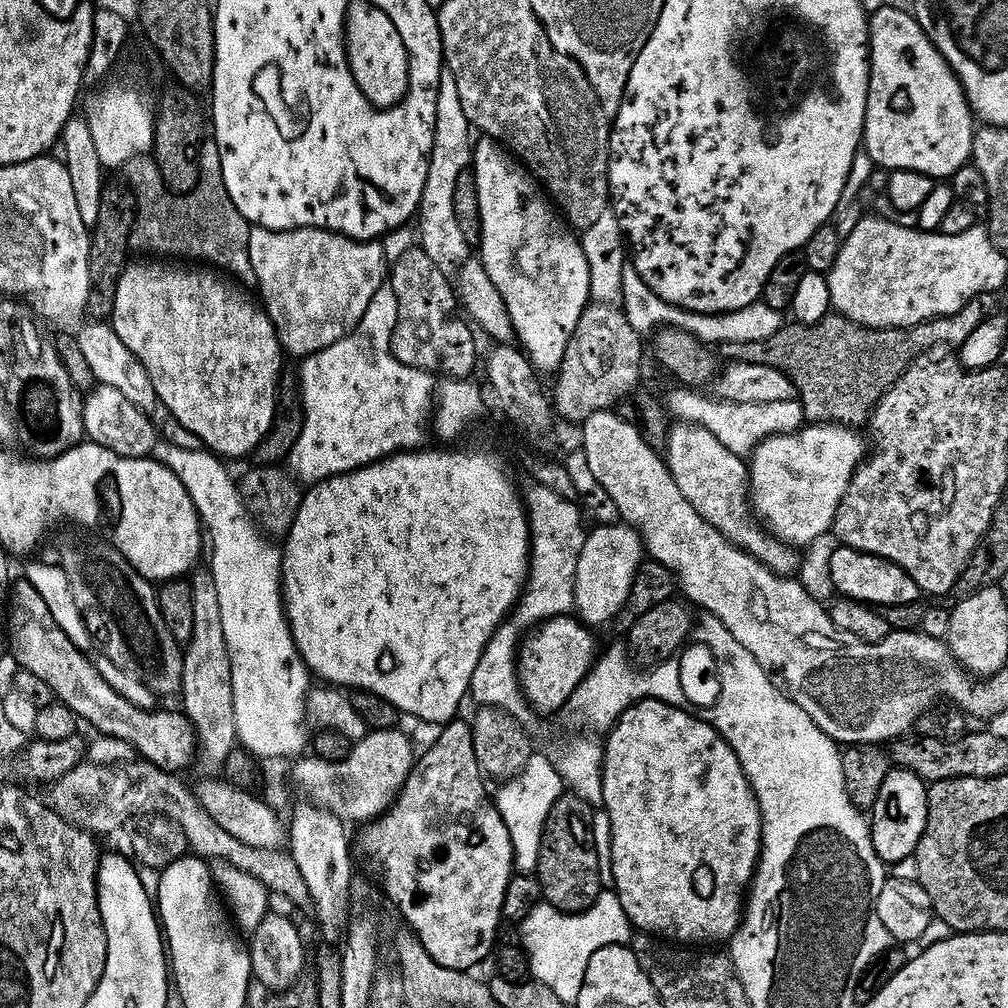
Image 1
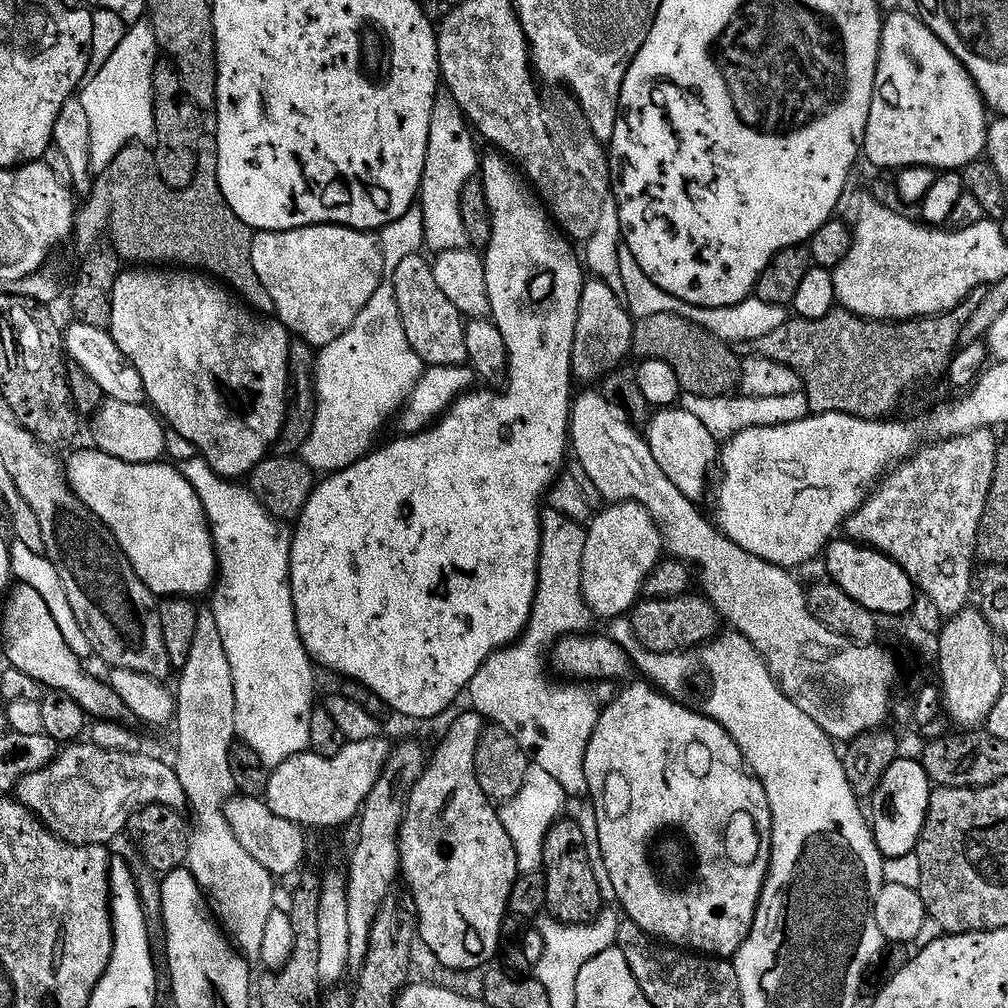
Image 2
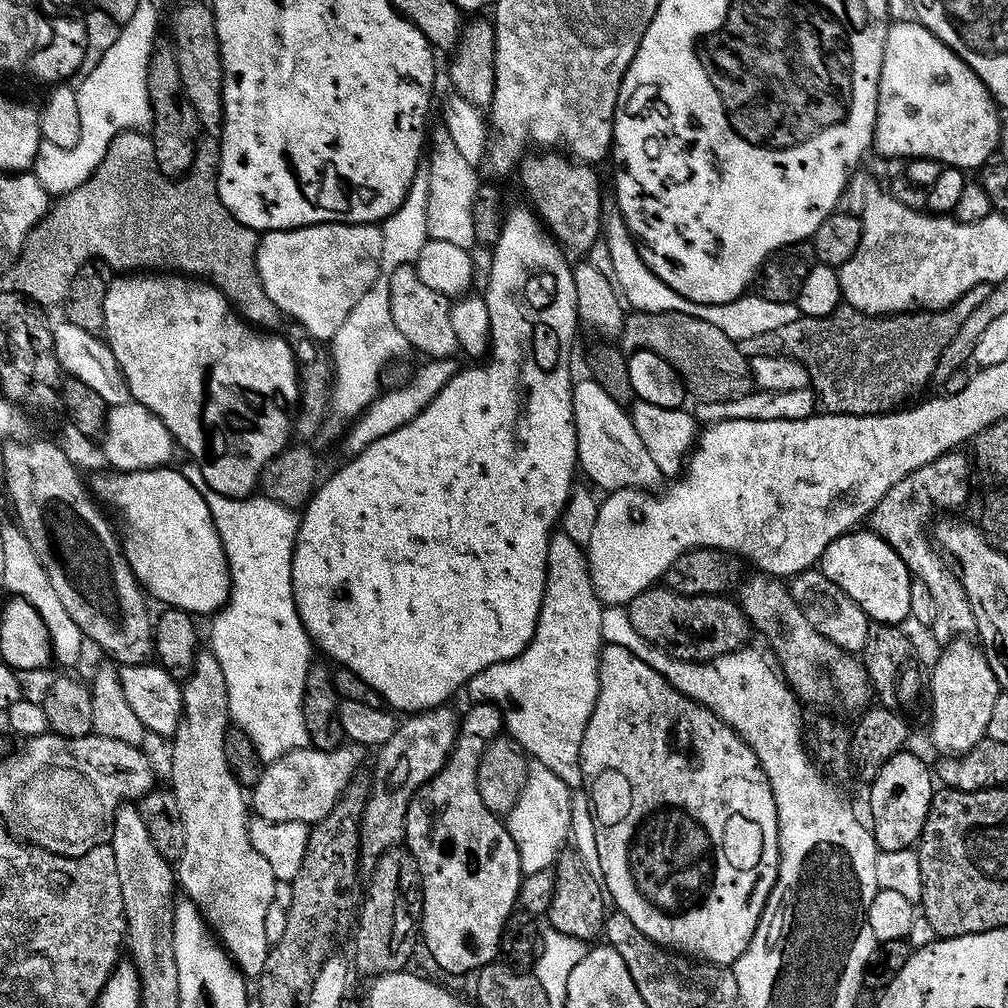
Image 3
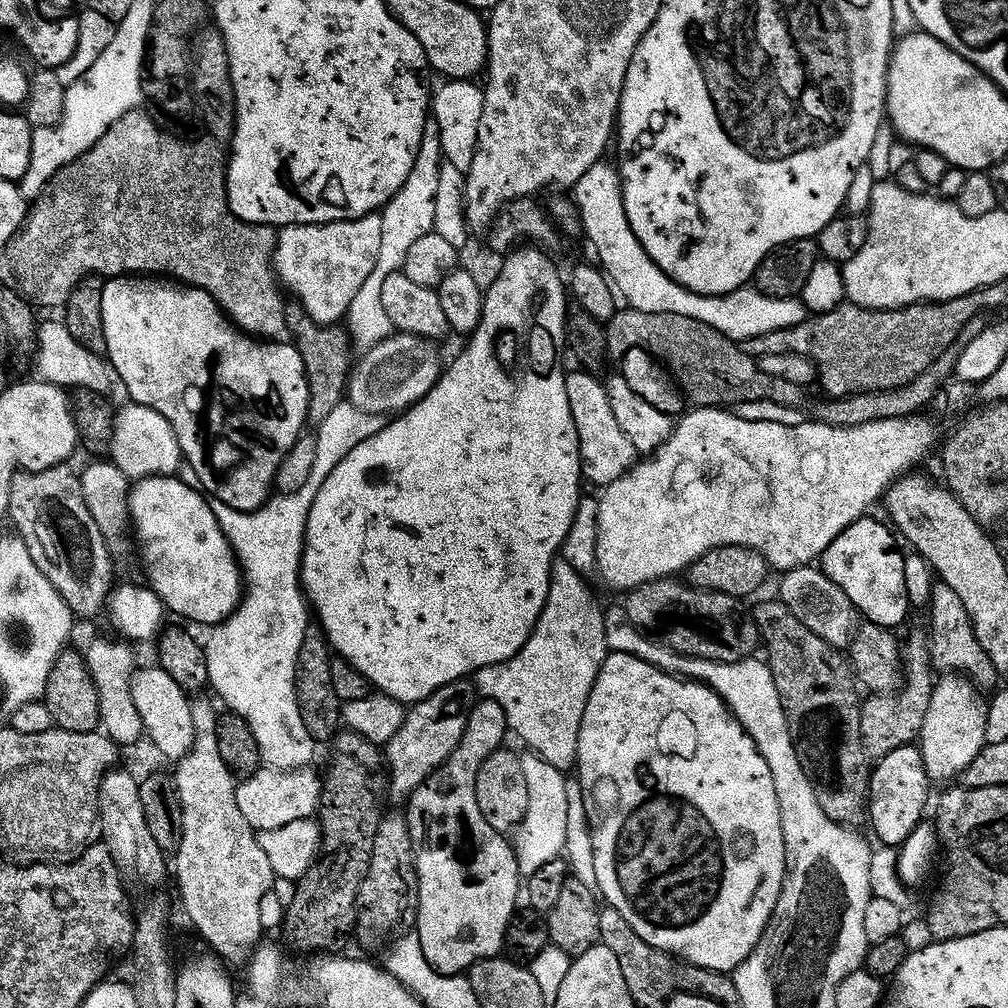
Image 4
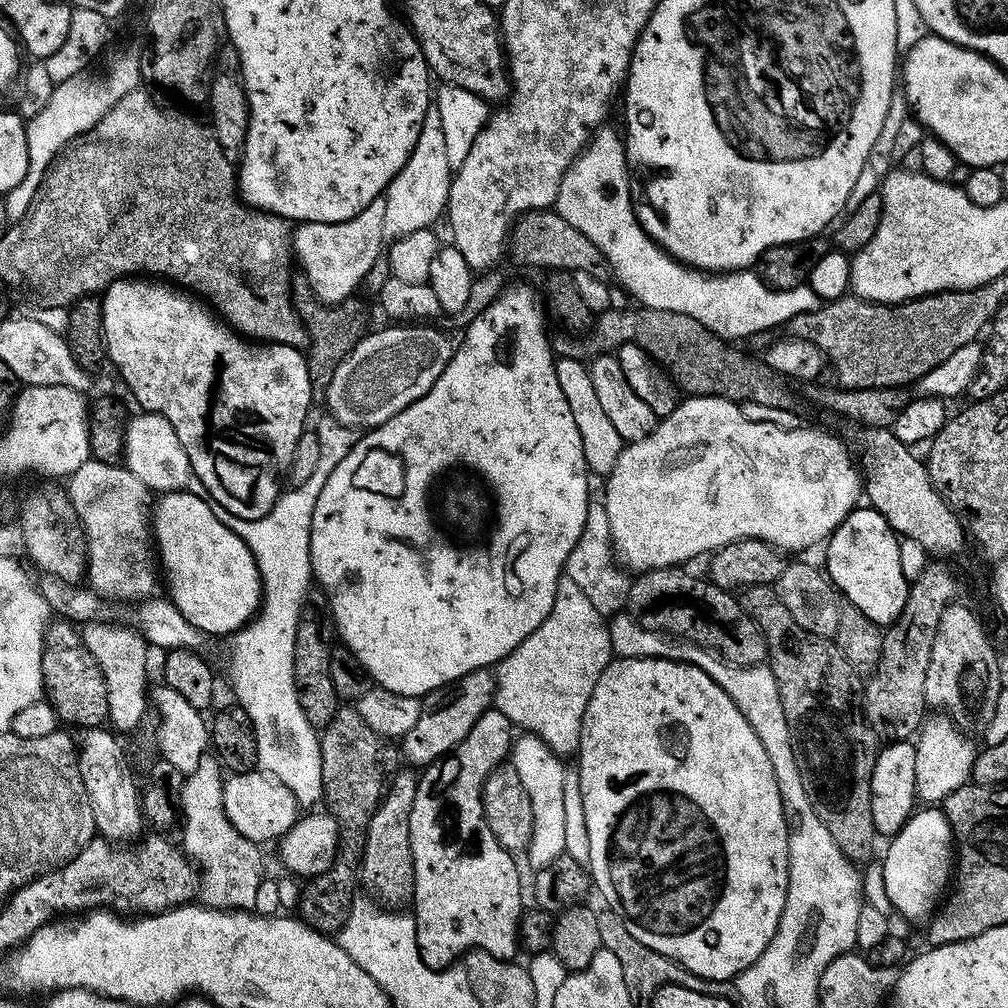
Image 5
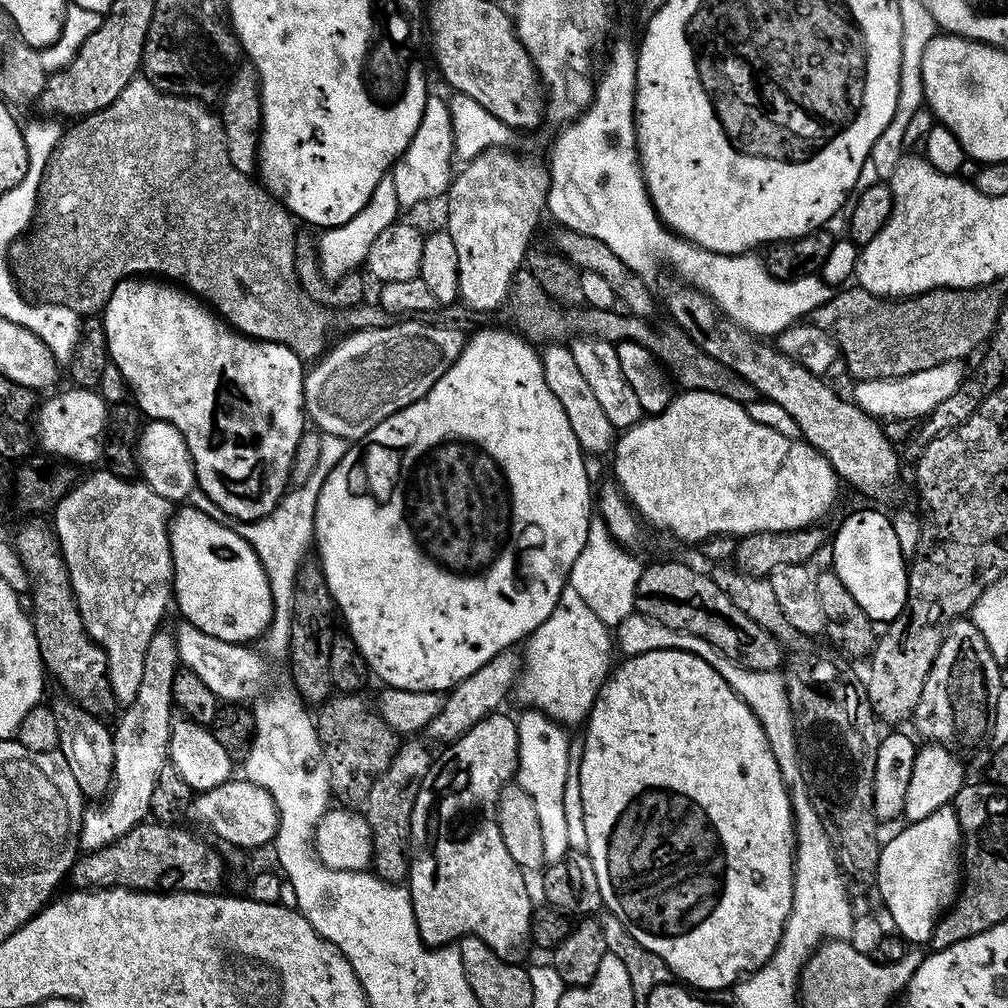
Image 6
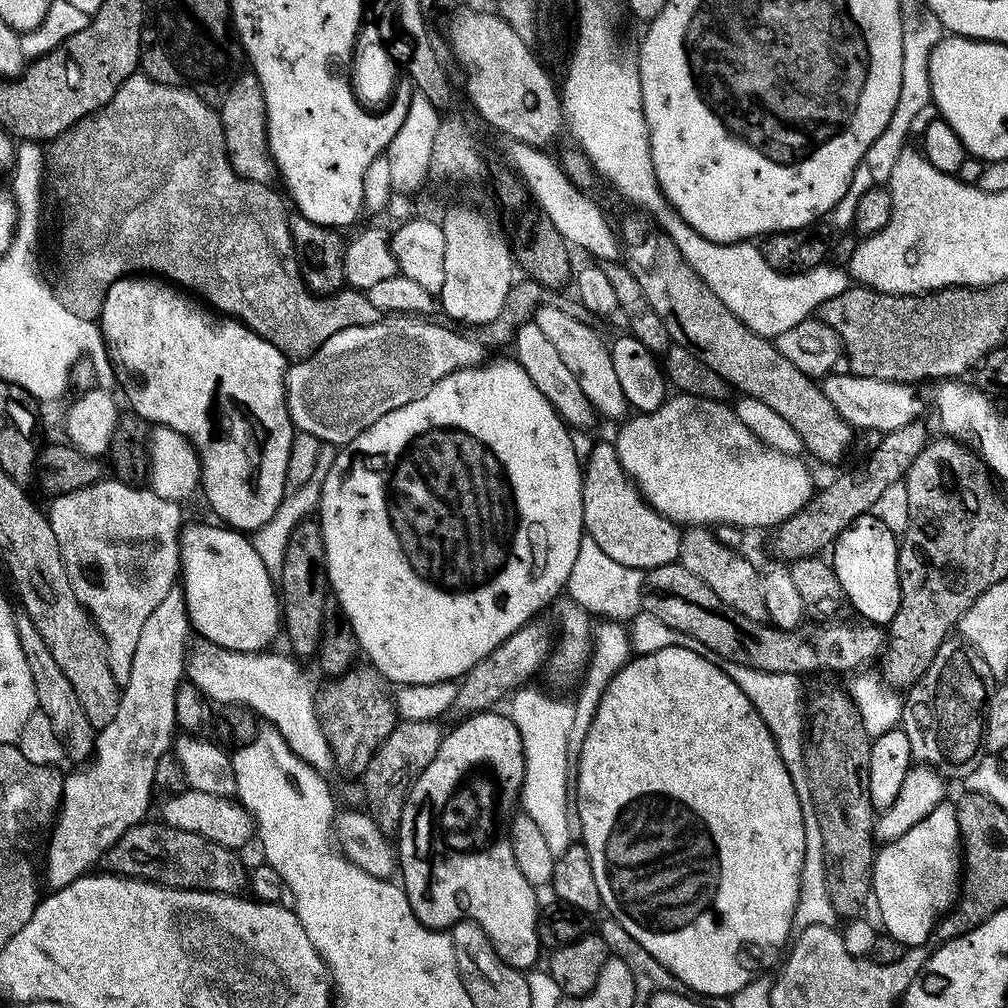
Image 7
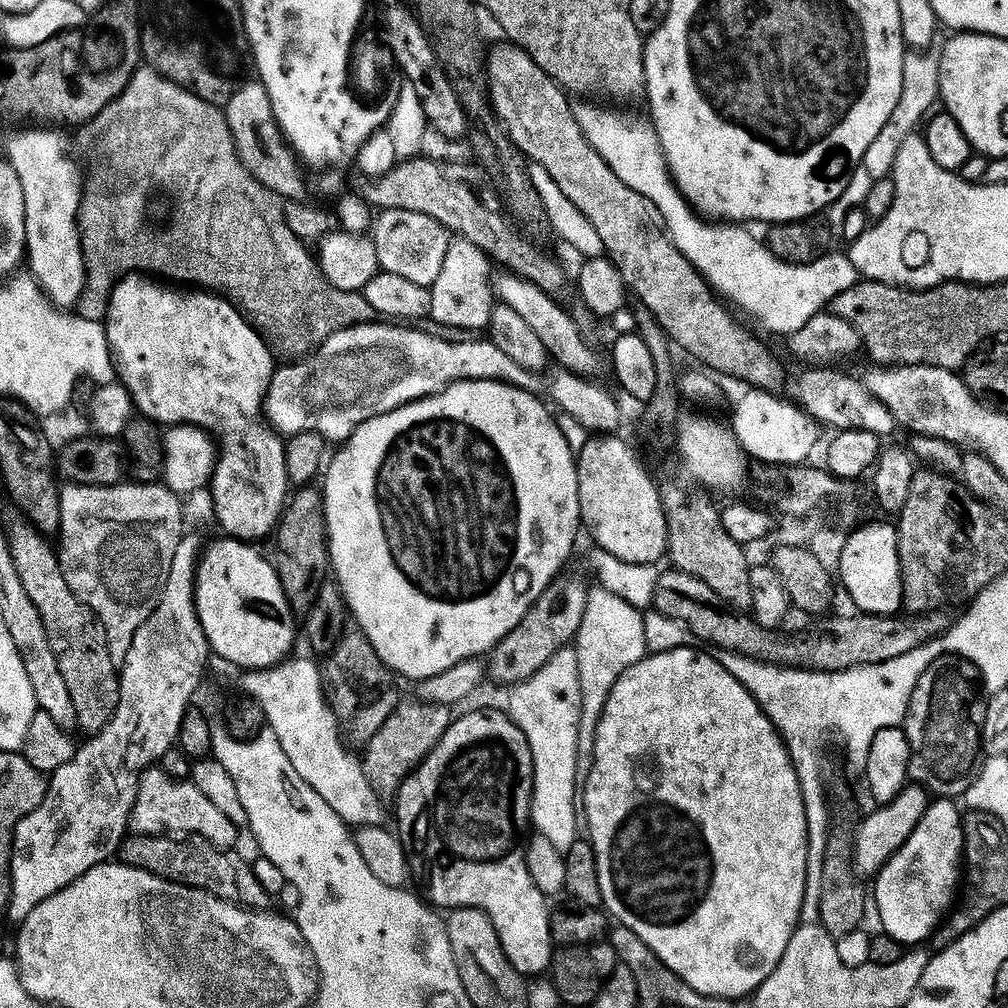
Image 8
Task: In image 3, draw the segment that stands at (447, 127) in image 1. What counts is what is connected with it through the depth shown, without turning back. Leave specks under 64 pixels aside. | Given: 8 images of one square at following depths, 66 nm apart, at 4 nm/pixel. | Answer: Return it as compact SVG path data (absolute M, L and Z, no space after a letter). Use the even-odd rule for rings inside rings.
M436 126L430 132L430 147L426 152L426 167L429 174L429 202L426 205L426 230L430 240L450 242L453 246L462 246L472 250L477 247L474 238L474 218L472 207L476 193L482 187L482 181L472 169L472 160L462 158L454 138L442 126Z

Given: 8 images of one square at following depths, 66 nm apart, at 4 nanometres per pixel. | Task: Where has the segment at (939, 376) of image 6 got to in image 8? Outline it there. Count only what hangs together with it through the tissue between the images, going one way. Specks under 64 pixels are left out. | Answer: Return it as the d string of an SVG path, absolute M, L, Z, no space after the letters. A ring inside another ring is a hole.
M808 366L792 380L792 396L799 407L803 408L813 420L821 425L829 424L832 430L857 428L872 431L881 438L887 438L898 428L895 417L878 398L864 389L859 379L854 380L842 372L834 372L830 366Z

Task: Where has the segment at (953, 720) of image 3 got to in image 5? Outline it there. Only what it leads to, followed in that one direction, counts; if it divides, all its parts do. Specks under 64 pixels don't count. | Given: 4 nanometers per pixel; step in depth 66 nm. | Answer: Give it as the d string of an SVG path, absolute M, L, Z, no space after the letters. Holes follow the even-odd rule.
M932 714L920 726L915 737L914 782L917 801L928 806L939 805L951 792L972 780L977 749L959 732L957 725L944 714Z

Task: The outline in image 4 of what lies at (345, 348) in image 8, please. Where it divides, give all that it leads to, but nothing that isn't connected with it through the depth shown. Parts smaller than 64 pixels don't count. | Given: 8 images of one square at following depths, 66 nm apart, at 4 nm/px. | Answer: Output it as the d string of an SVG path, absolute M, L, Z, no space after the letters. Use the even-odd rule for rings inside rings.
M393 331L382 342L367 349L360 361L355 361L348 378L347 403L363 412L396 414L416 403L436 385L442 371L437 341L409 332Z

